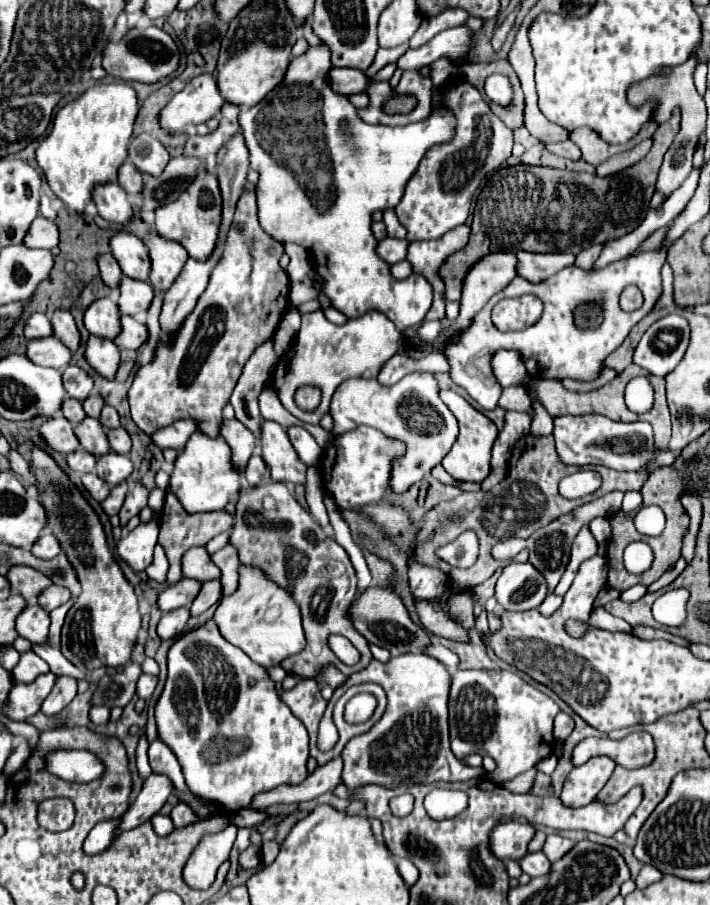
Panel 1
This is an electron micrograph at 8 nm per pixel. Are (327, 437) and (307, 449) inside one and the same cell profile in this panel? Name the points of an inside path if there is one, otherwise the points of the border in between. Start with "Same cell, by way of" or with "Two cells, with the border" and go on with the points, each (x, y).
Two cells, with the border (287, 430), (291, 426), (302, 426), (314, 437), (316, 443), (325, 450)

